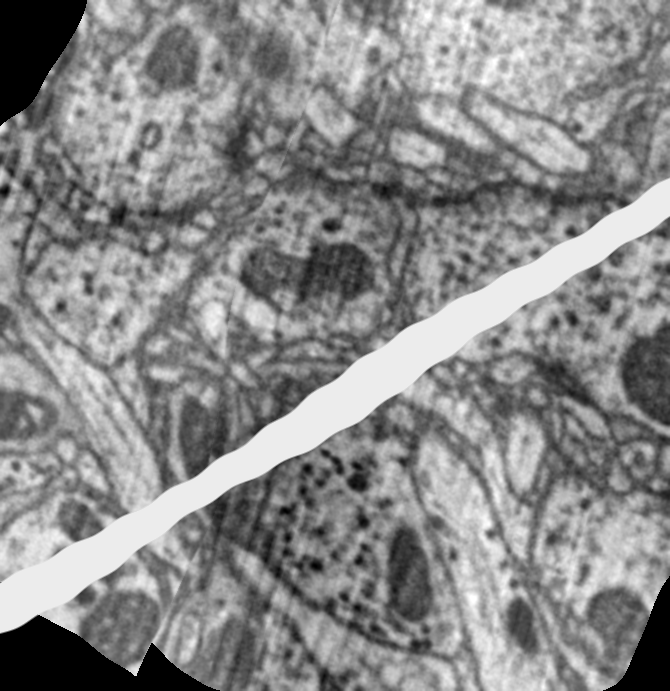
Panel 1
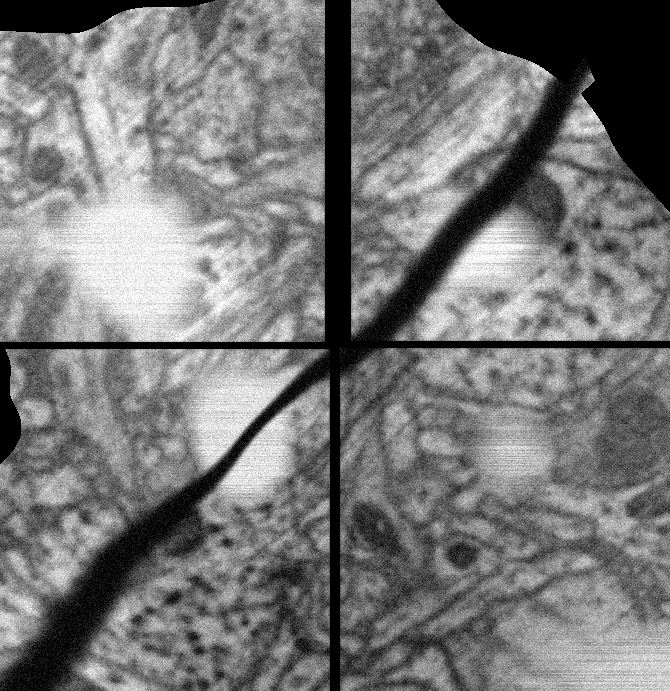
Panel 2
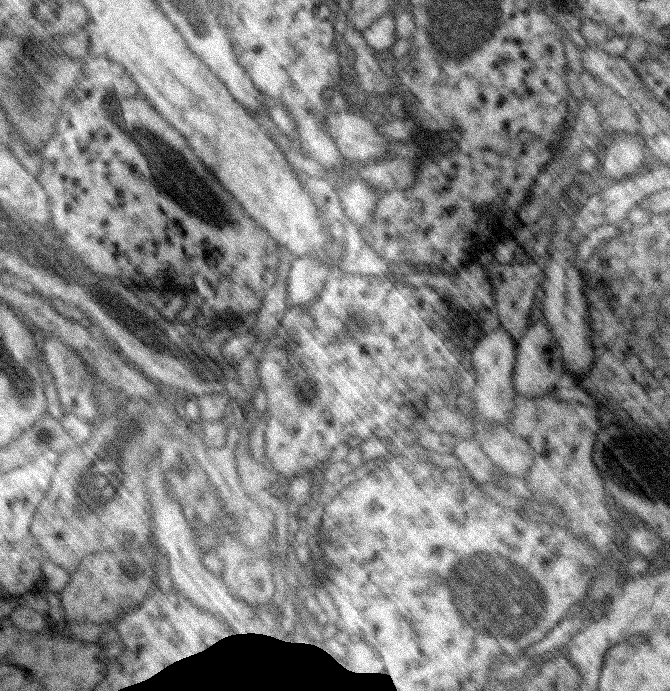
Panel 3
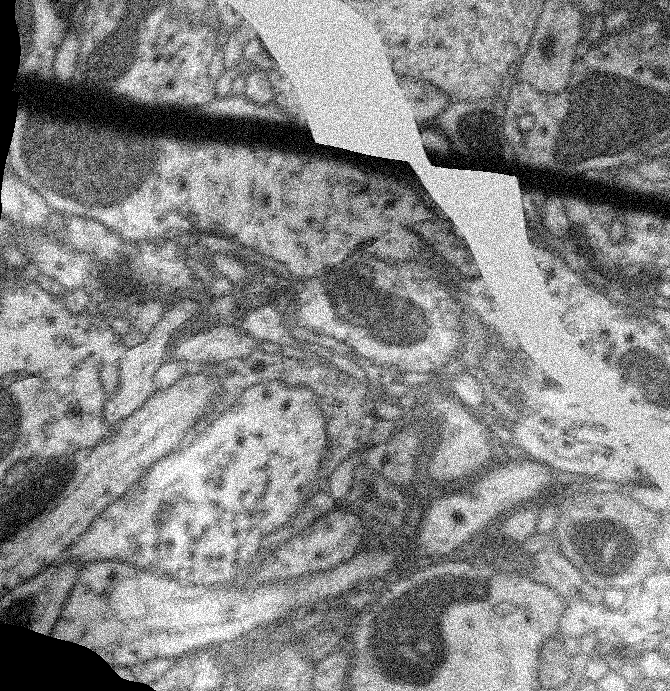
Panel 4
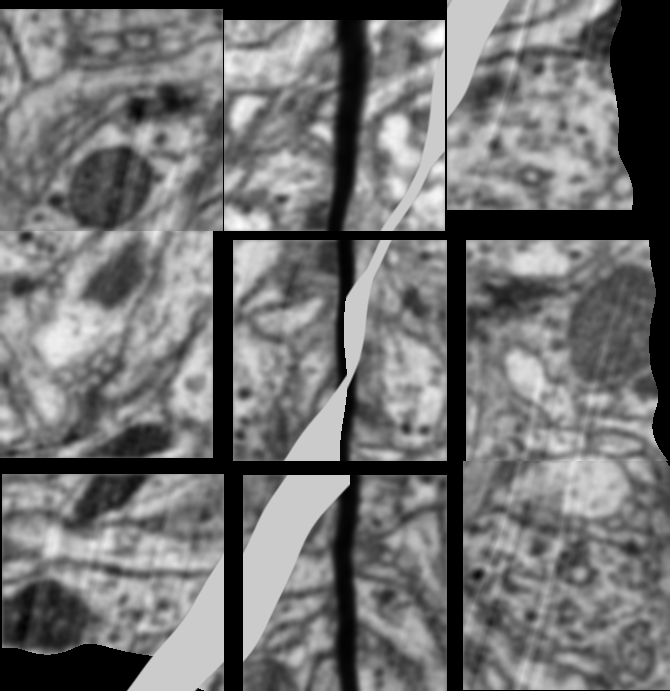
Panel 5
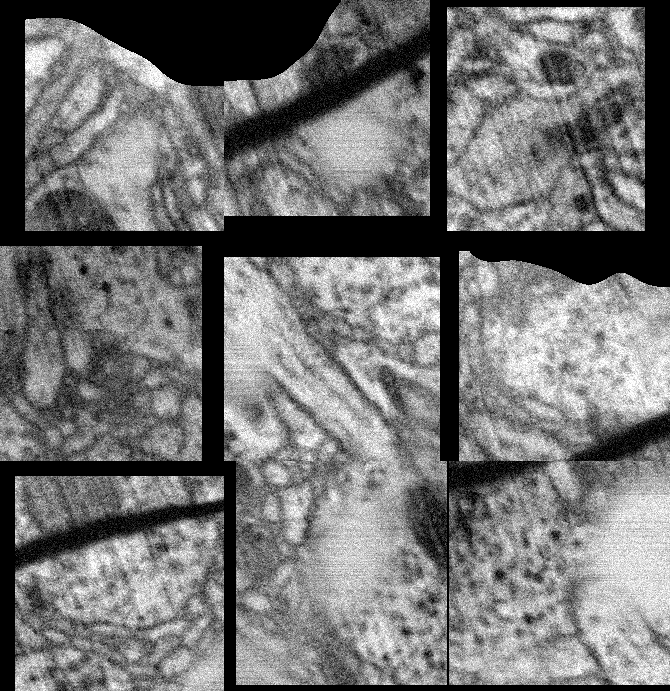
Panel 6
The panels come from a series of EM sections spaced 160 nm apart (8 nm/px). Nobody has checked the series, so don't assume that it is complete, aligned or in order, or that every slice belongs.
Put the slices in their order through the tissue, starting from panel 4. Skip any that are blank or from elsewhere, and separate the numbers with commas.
4, 1, 3, 6, 2, 5

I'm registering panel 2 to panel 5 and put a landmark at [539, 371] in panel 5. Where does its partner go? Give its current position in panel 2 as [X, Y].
[542, 487]

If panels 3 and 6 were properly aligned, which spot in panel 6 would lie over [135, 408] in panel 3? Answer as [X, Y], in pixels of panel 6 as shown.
[606, 121]

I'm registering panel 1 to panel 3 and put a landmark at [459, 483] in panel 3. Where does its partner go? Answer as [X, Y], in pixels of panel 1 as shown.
[248, 136]

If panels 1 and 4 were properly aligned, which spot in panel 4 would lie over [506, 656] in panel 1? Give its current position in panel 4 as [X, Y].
[53, 520]

